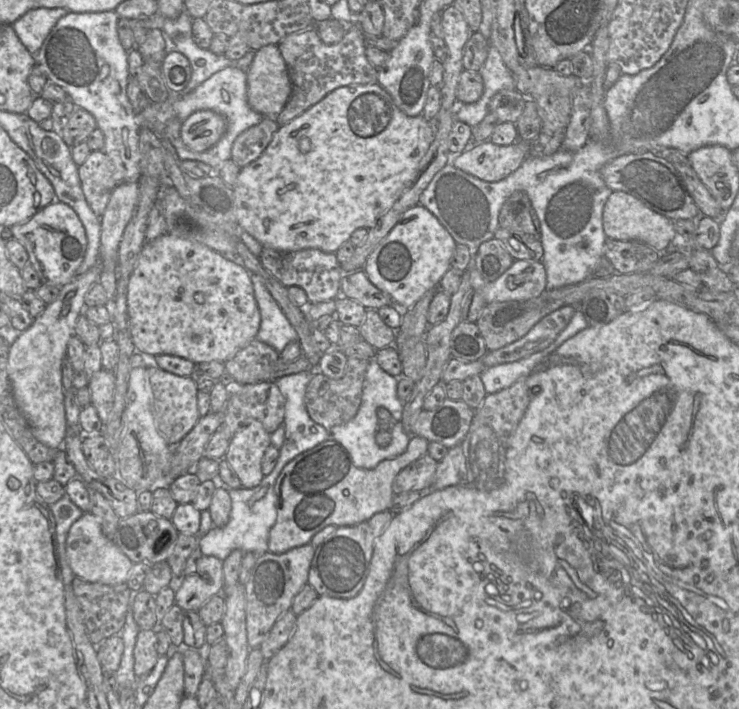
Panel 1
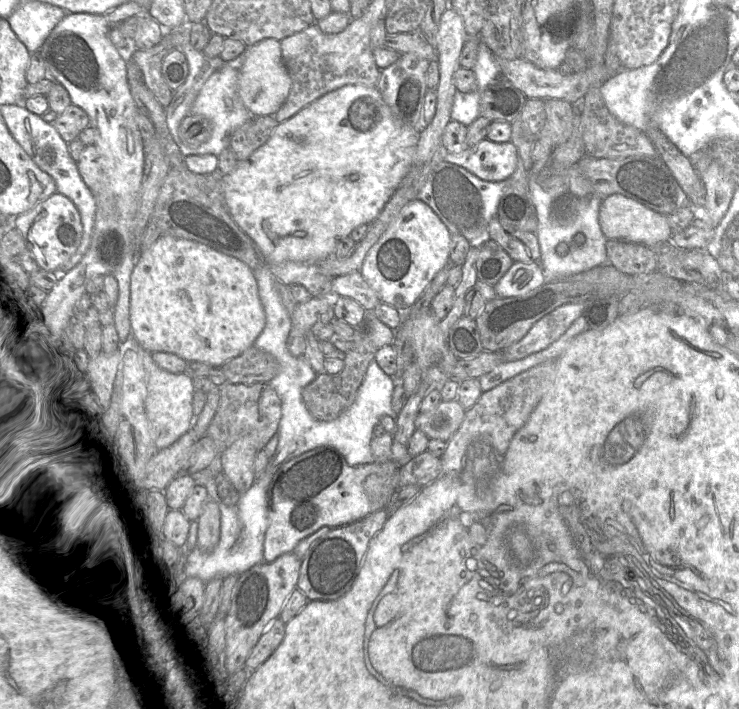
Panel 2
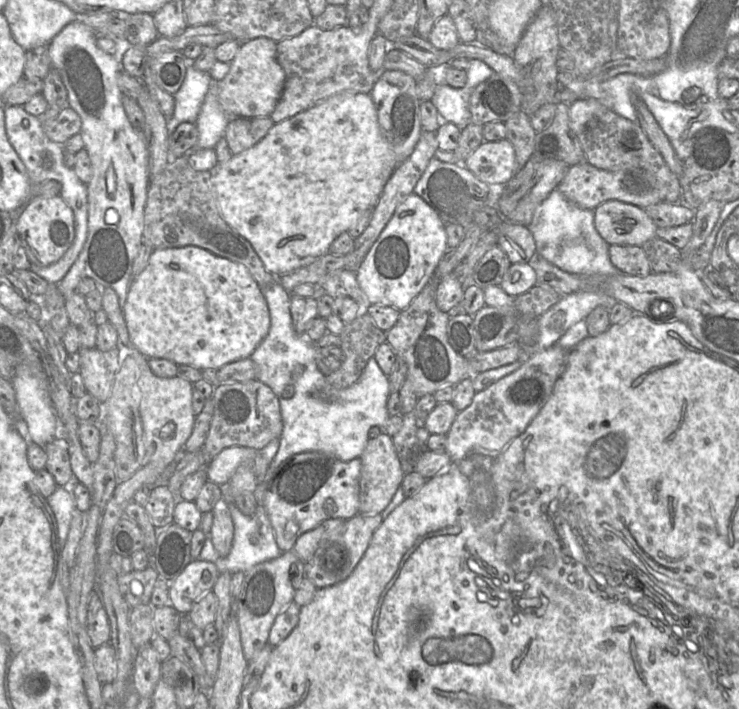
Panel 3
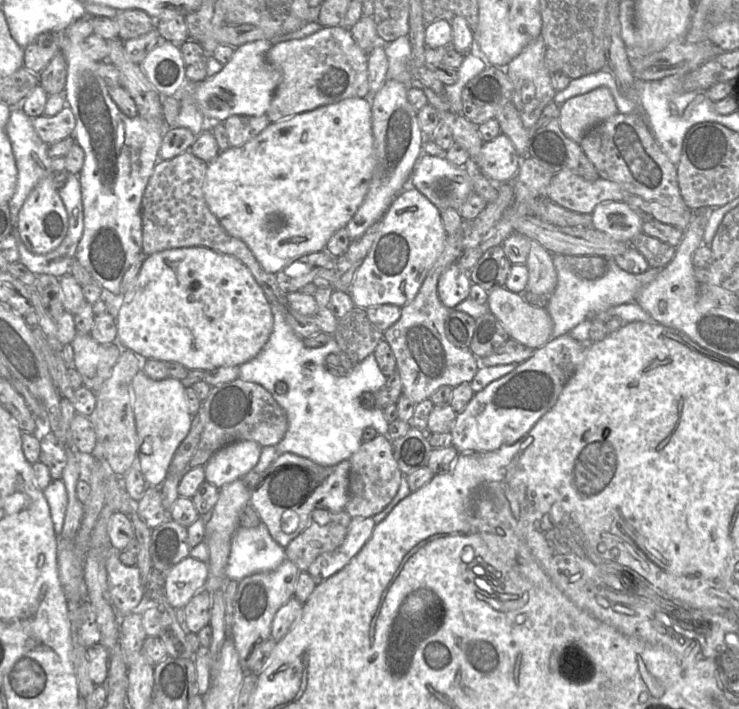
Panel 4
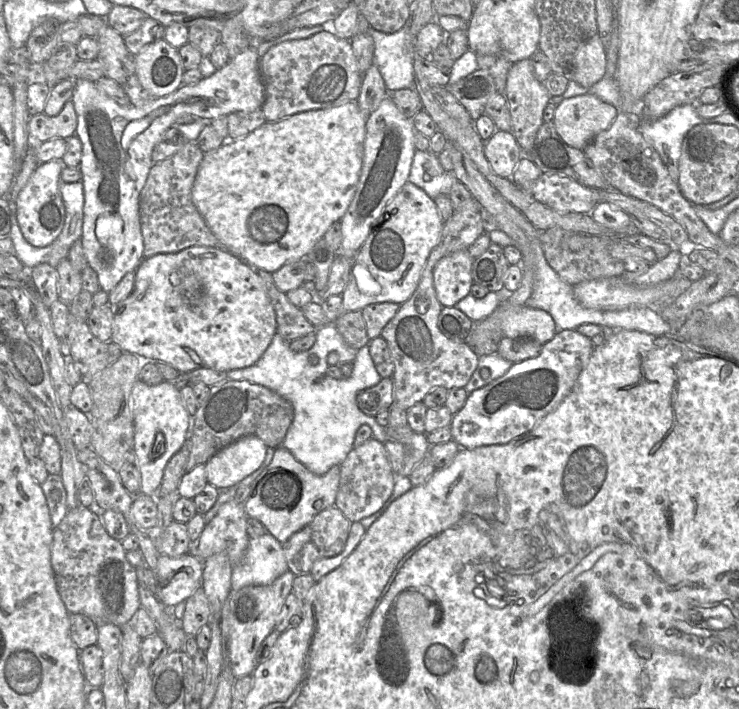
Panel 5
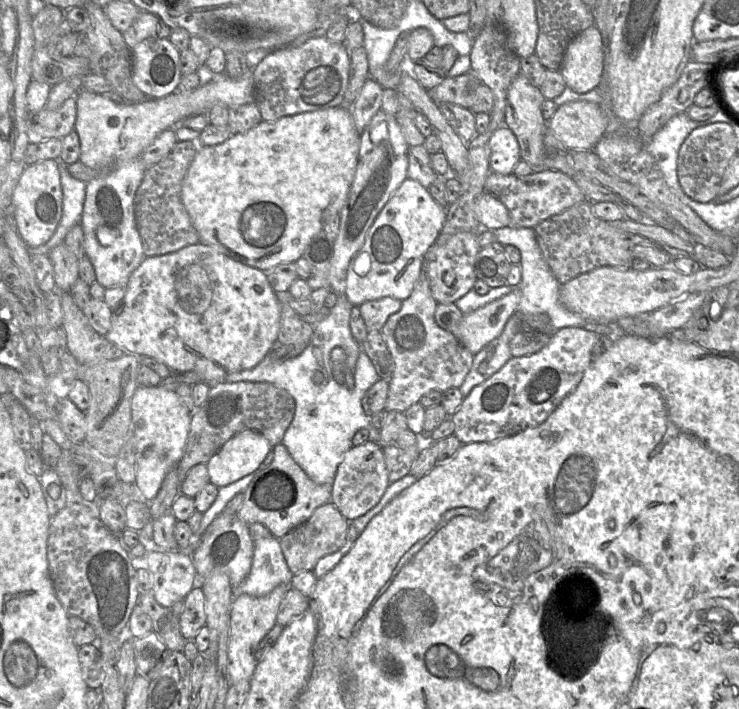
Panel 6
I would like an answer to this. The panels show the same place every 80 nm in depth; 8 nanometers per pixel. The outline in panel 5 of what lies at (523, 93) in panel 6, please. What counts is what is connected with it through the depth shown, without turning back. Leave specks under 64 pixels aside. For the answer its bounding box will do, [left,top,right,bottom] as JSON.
[504,58,551,156]

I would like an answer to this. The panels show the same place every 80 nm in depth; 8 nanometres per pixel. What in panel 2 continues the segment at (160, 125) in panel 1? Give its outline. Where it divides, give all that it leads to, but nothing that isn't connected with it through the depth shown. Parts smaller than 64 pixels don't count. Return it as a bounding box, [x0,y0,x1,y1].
[178,66,253,160]

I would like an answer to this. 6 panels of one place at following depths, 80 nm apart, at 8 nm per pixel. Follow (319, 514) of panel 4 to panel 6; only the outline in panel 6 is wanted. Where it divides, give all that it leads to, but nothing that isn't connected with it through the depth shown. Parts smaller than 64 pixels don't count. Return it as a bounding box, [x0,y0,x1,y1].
[279,502,350,574]

